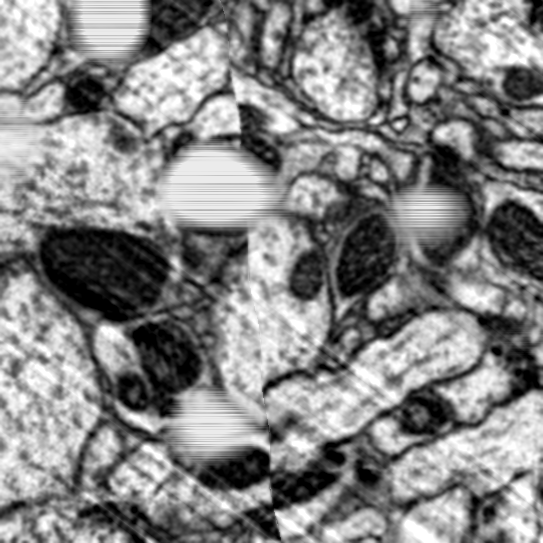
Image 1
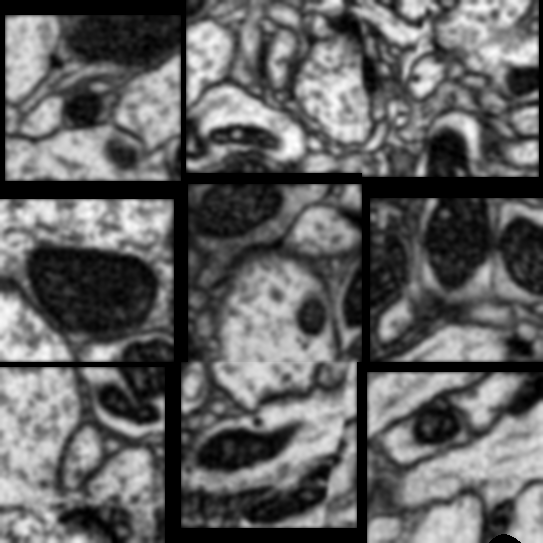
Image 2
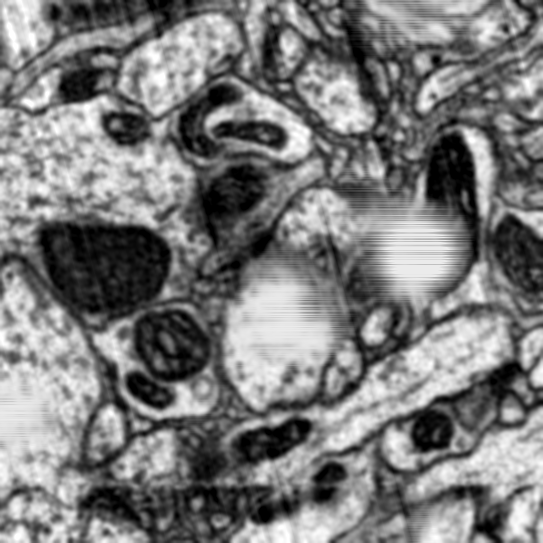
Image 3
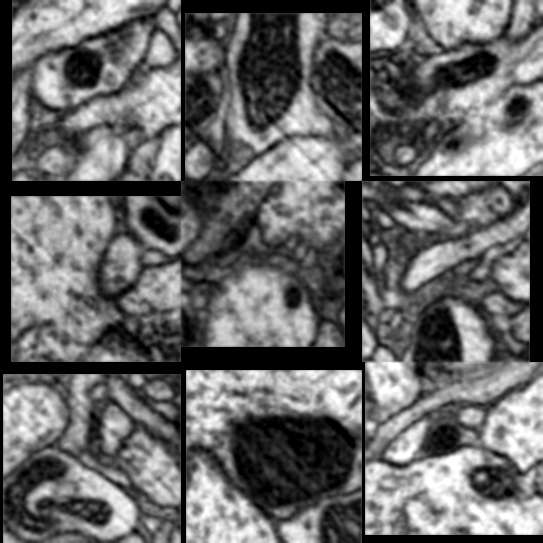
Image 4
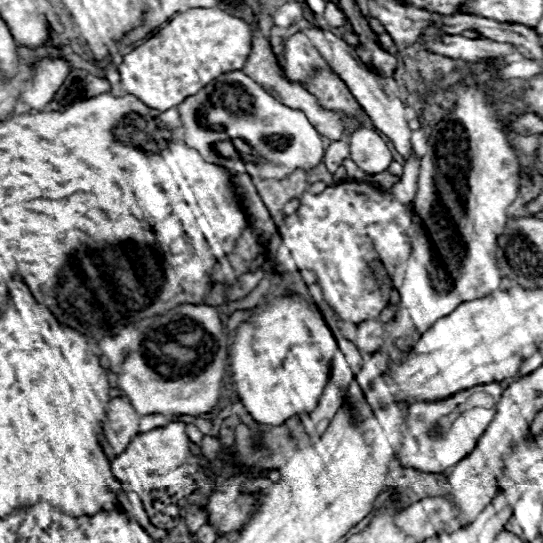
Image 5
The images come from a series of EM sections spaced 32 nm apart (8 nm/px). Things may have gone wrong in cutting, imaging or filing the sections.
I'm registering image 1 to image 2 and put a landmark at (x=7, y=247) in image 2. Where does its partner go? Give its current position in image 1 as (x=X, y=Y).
(x=19, y=230)

